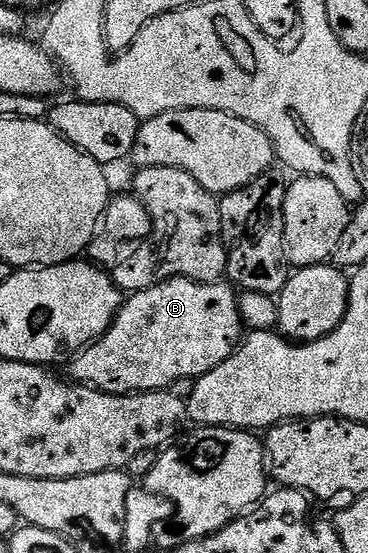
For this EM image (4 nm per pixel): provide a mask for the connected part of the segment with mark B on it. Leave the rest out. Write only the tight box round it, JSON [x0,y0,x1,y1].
[69,280,244,396]

